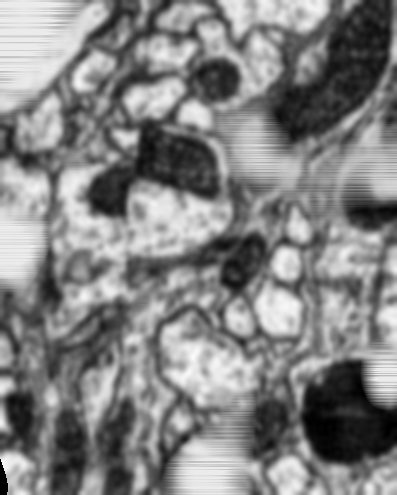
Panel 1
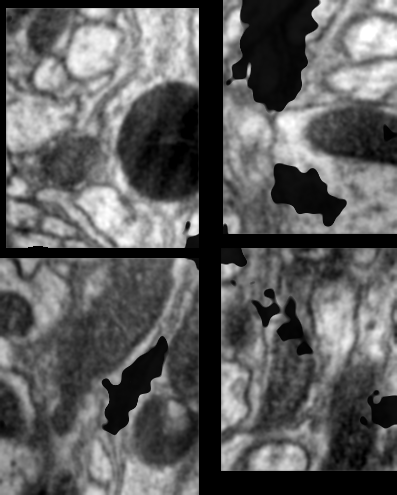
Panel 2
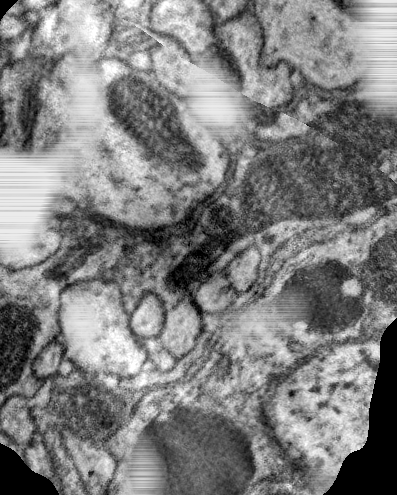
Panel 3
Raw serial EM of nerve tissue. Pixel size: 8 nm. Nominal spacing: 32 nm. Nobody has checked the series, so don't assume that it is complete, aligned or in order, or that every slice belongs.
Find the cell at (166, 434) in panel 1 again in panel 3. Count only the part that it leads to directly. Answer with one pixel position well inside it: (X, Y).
(49, 362)

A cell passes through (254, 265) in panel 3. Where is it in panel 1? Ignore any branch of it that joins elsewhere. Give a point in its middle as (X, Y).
(299, 230)

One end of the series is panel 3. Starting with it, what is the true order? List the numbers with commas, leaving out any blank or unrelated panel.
3, 2, 1

